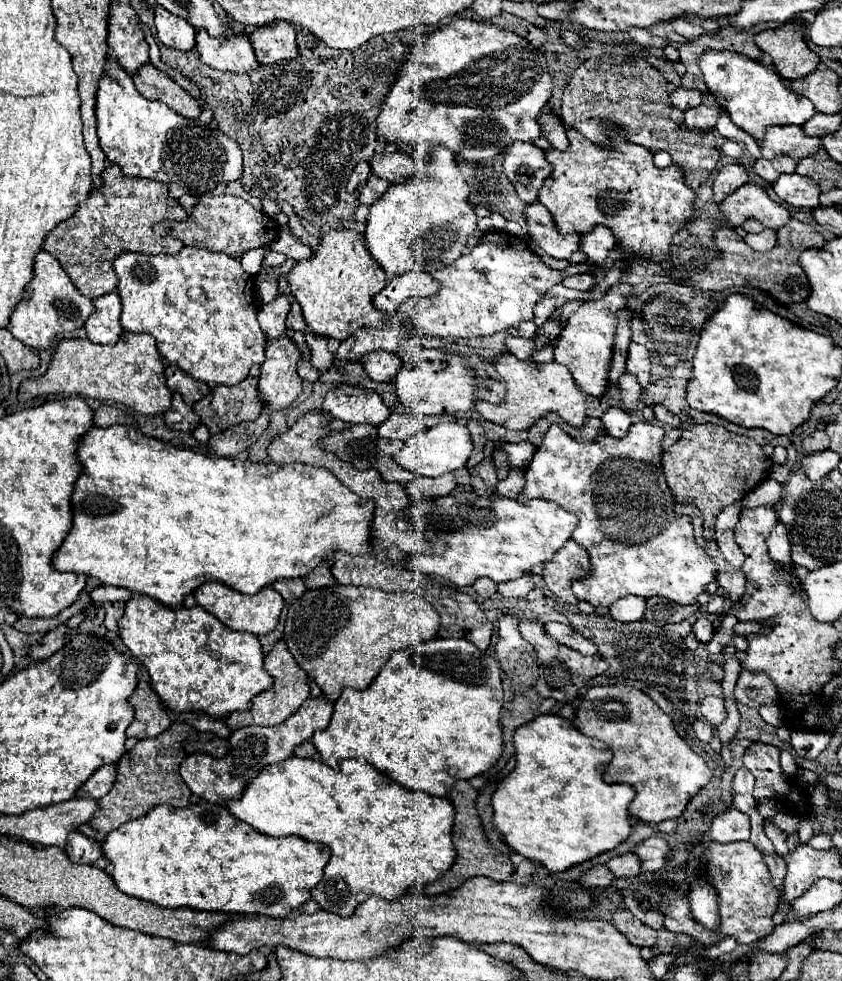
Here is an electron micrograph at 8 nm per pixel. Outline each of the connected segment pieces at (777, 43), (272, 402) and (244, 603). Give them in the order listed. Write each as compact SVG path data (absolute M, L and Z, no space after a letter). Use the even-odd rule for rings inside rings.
M795 19L781 27L767 29L755 35L757 47L771 55L775 71L783 79L801 79L813 73L819 65L819 55L807 47L803 33L805 27L801 19Z
M289 337L267 341L265 363L261 365L259 391L271 411L281 411L293 403L301 393L301 377L297 375L297 363L301 351Z
M205 583L197 589L195 601L205 611L213 613L227 629L249 631L257 637L267 635L275 629L279 615L281 615L281 609L283 609L283 597L271 587L267 587L267 589L263 589L261 593L255 593L255 595L243 595L243 593L237 593L233 589L227 589L227 585L221 585L221 583Z

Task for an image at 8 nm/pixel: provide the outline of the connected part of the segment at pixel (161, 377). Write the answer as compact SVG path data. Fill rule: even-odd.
M123 331L121 341L115 345L97 345L89 339L63 339L55 347L55 355L47 373L21 385L19 403L29 403L37 397L47 399L79 395L123 403L143 415L159 415L169 411L173 397L165 381L165 359L161 357L153 335Z

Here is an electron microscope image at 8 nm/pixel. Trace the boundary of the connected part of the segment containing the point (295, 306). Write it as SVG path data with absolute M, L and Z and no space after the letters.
M297 301L291 303L291 311L287 315L287 329L289 331L303 331L305 329L305 321L303 321L303 315L301 315L301 307Z

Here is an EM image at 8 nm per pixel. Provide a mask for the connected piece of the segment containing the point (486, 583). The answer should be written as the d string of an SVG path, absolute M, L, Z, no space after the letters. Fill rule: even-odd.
M477 579L473 583L473 589L481 597L491 597L497 591L497 583L495 581L489 581L489 579Z

